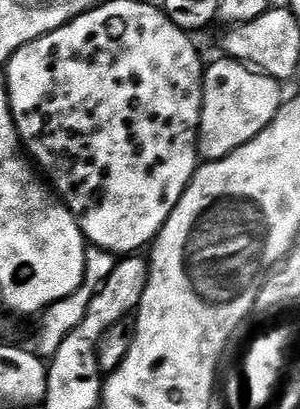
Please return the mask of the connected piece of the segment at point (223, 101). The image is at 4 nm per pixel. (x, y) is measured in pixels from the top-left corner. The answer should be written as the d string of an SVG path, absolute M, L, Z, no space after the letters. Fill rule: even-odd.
M221 59L209 63L204 70L198 137L198 156L204 162L226 158L233 150L241 148L259 132L266 130L282 103L281 81L239 60Z

